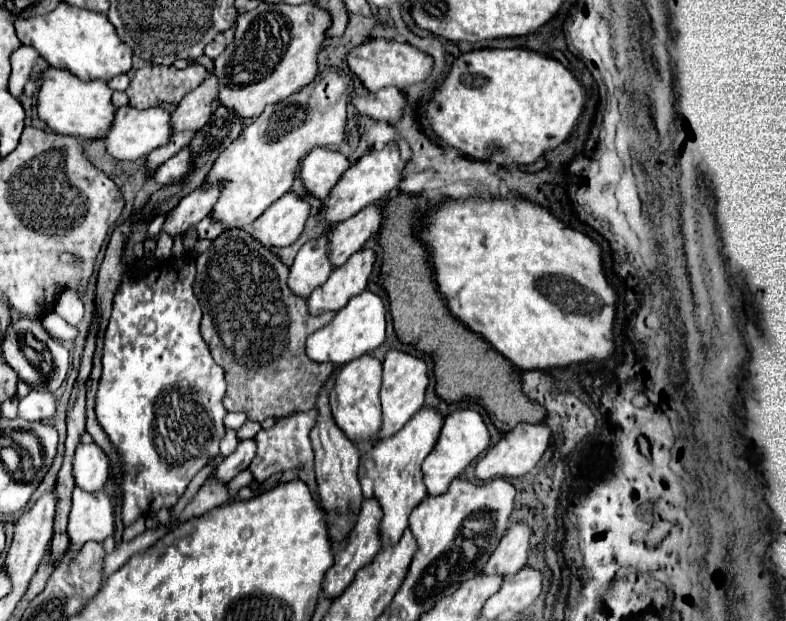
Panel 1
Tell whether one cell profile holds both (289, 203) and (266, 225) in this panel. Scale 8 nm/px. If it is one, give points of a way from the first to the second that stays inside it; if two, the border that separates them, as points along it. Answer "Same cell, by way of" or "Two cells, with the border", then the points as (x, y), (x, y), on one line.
Same cell, by way of (269, 218)

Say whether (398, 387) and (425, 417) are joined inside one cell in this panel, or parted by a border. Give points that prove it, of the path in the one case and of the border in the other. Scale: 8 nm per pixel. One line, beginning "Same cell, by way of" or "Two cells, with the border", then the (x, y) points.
Two cells, with the border (377, 439), (389, 438), (396, 434), (396, 432), (399, 432), (411, 420), (411, 417), (422, 406), (425, 406)

